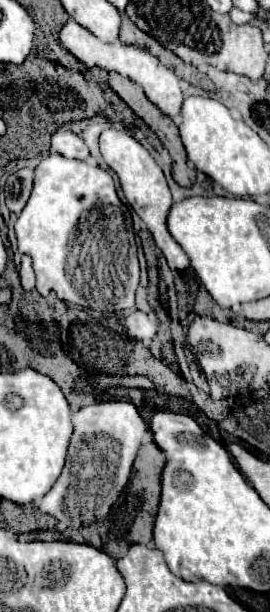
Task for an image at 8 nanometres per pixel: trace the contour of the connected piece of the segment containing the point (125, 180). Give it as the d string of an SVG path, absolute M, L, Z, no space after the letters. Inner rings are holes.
M108 127L102 131L100 153L102 153L104 161L108 163L108 167L118 175L126 201L132 205L132 209L138 213L138 217L148 225L148 229L150 229L156 245L164 253L170 269L186 269L190 265L188 255L184 253L184 249L174 241L174 237L166 229L166 215L172 205L172 195L170 195L168 183L164 179L162 169L158 167L158 163L132 135L128 135L126 131L114 129L114 127Z

